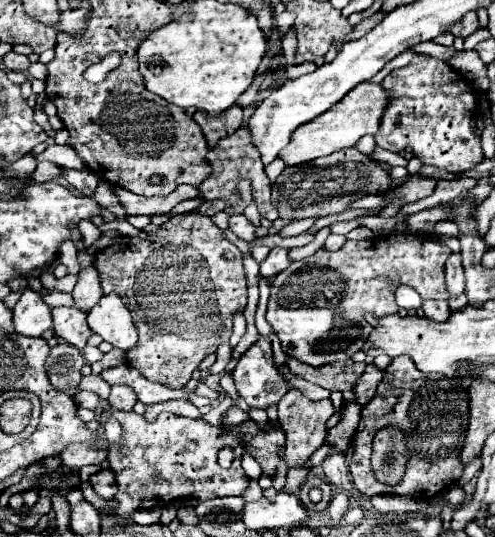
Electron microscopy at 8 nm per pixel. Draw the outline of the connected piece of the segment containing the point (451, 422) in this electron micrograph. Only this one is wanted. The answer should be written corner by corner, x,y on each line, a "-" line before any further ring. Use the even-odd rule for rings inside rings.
399,357
399,359
393,359
393,363
391,363
391,365
389,365
389,367
387,367
387,379
383,379
383,387
379,387
379,391
377,391
377,395
375,395
375,399
371,399
371,401
369,401
369,403
367,403
367,404
366,404
366,405
363,405
363,407
362,407
362,410
361,410
361,420
360,420
360,424
359,424
359,427
358,427
358,429
357,429
357,431
356,431
356,433
355,433
355,435
354,435
354,438
353,438
353,442
352,442
352,445
353,445
353,455
351,455
351,465
349,465
349,471
351,471
351,475
352,475
352,476
351,476
351,478
352,478
352,482
353,482
353,485
355,485
355,487
357,487
357,489
359,489
359,491
361,491
361,493
363,493
363,495
379,495
379,493
387,493
387,495
407,495
407,497
417,497
417,499
419,499
419,497
421,497
421,499
431,499
431,497
435,497
435,495
437,495
437,493
441,493
441,491
445,491
445,489
447,489
447,487
449,487
449,483
455,483
455,481
457,481
457,479
459,479
459,477
461,477
461,473
463,473
463,465
461,465
461,463
459,463
459,447
463,447
463,435
465,435
465,431
467,431
467,391
465,391
465,389
463,389
463,387
455,387
455,385
451,385
451,383
447,383
447,377
445,377
445,375
427,375
427,373
421,373
421,371
419,371
419,369
417,369
417,367
415,367
415,363
413,363
413,361
411,361
411,359
407,359
407,357
-
377,420
378,420
378,422
380,422
380,428
378,428
378,430
379,430
379,429
381,429
381,422
383,422
383,423
382,423
382,424
383,424
383,426
382,426
382,427
383,427
383,428
384,428
384,427
386,427
386,426
388,426
388,425
390,425
390,424
391,424
391,425
393,425
393,424
394,424
394,426
395,426
395,425
396,425
396,428
397,428
397,429
399,429
399,430
400,430
400,431
401,431
401,433
403,433
403,435
405,435
405,439
407,439
407,451
409,451
409,461
407,461
407,467
405,467
405,475
403,475
403,479
401,479
401,481
399,481
399,483
397,483
397,485
387,485
387,483
379,483
379,481
377,481
377,477
375,477
375,473
373,473
373,469
371,469
371,454
372,454
372,447
373,447
373,439
374,439
374,436
375,436
375,434
376,434
376,433
377,433
377,430
376,430
376,431
375,431
375,426
376,426
376,427
377,427
377,425
374,425
374,428
373,428
373,427
370,427
370,426
368,426
368,427
366,427
366,426
364,426
364,425
365,425
365,424
363,424
363,422
366,422
366,423
367,423
367,422
368,422
368,423
369,423
369,422
377,422

